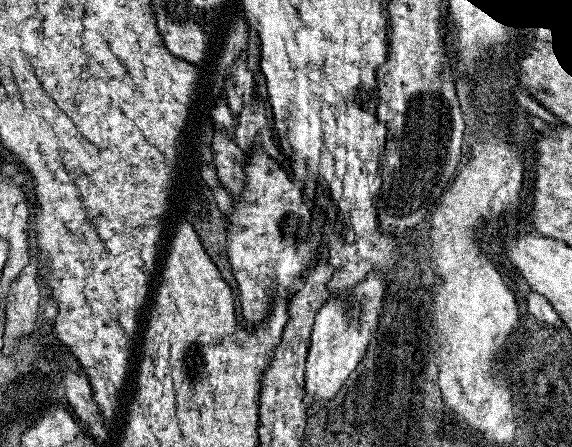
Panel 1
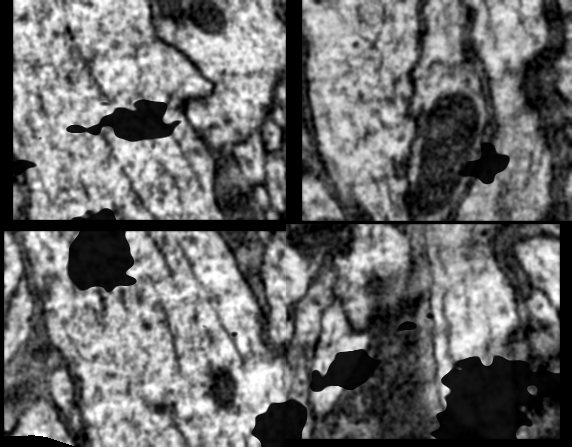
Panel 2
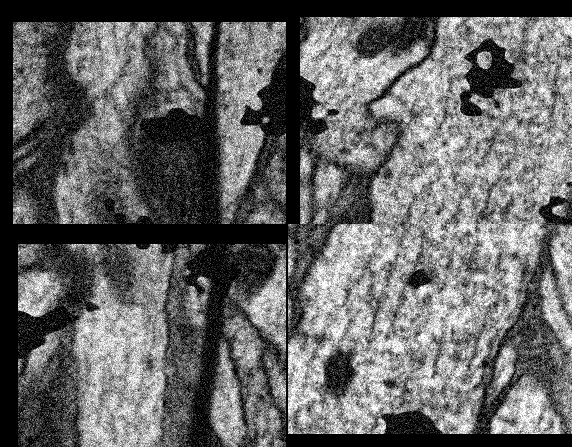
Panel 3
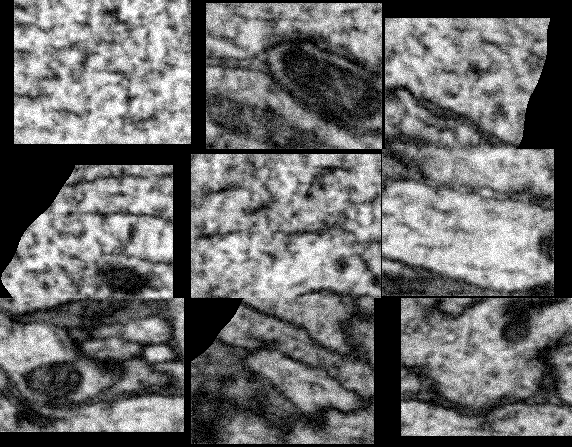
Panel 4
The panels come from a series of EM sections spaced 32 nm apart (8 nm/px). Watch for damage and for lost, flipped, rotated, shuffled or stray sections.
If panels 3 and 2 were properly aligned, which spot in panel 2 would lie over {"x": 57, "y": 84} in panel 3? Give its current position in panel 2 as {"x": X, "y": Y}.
{"x": 557, "y": 59}

